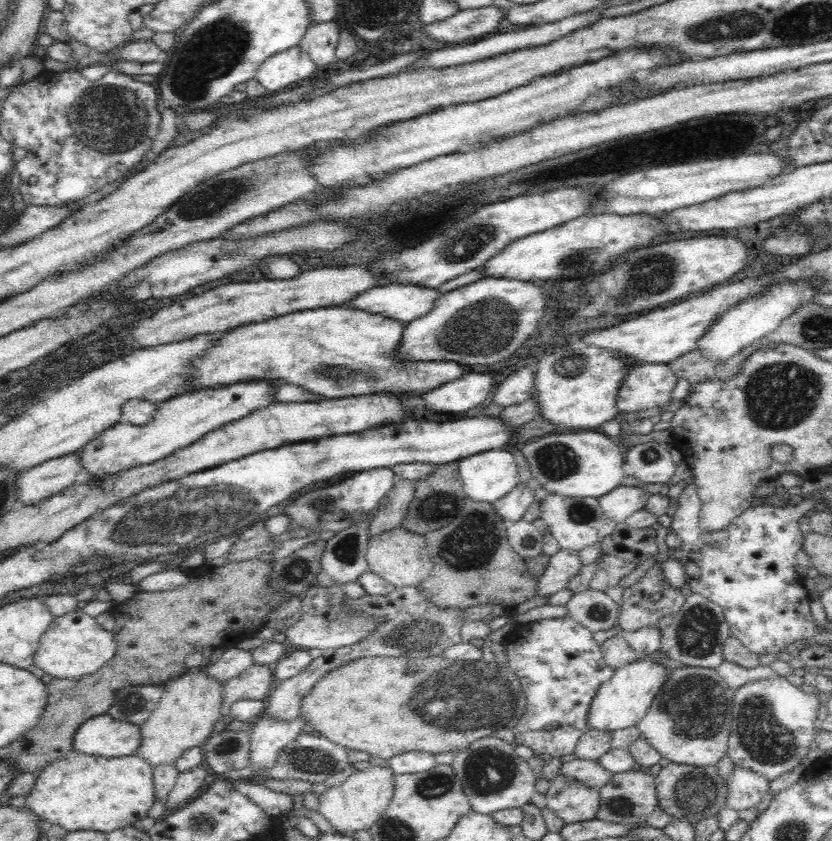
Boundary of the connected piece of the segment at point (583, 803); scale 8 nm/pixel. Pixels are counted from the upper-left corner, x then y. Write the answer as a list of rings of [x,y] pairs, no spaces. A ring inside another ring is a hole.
[[[558,775],[545,793],[547,807],[565,824],[592,820],[598,812],[599,789]]]

